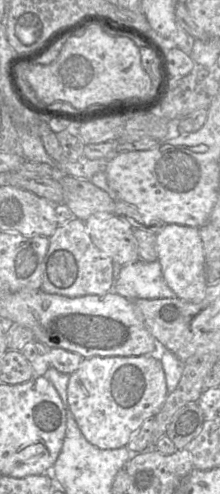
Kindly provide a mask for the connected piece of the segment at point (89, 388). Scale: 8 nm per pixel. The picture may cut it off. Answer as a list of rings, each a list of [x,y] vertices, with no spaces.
[[[150,355],[83,358],[67,386],[69,408],[81,433],[103,450],[125,447],[143,422],[160,410],[167,395],[162,364]]]

